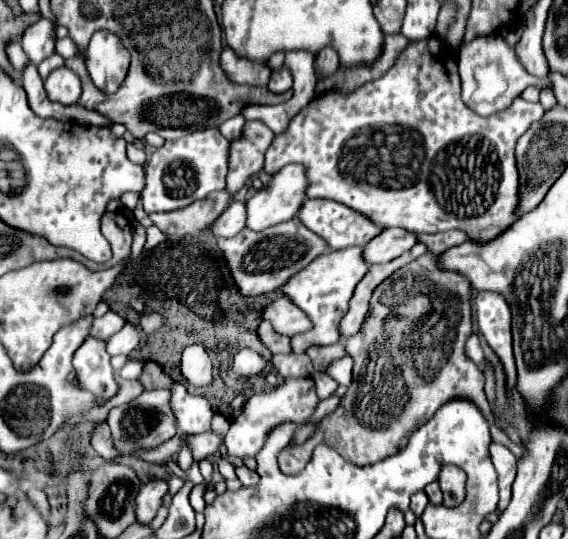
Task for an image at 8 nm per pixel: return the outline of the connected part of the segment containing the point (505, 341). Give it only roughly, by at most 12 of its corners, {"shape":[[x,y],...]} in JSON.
{"shape":[[499,293],[475,299],[479,331],[505,367],[517,373],[511,349],[511,313]]}

